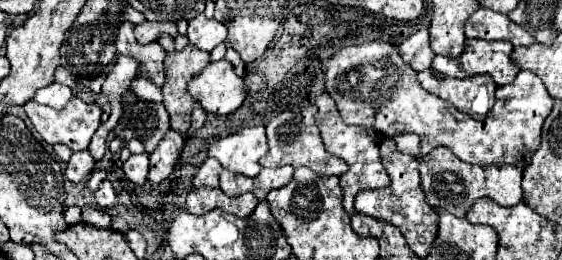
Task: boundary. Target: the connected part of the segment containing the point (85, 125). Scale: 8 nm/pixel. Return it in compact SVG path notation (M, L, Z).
M71 97L69 103L61 109L61 111L55 111L53 107L47 107L47 105L39 105L39 103L33 103L29 101L25 107L25 113L27 117L31 119L33 127L39 131L39 135L47 141L47 143L65 143L69 145L73 151L83 151L89 147L89 141L93 137L93 133L98 129L101 123L102 109L96 104L87 104L79 97Z

